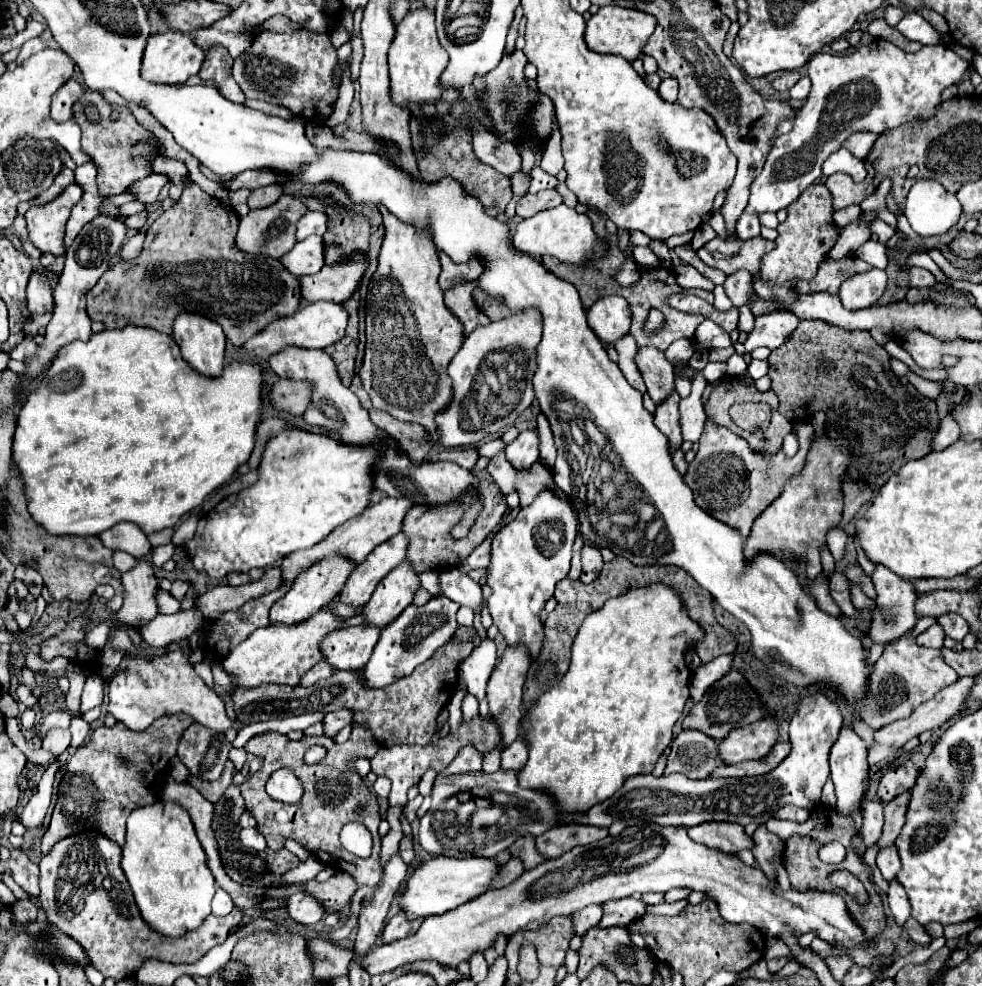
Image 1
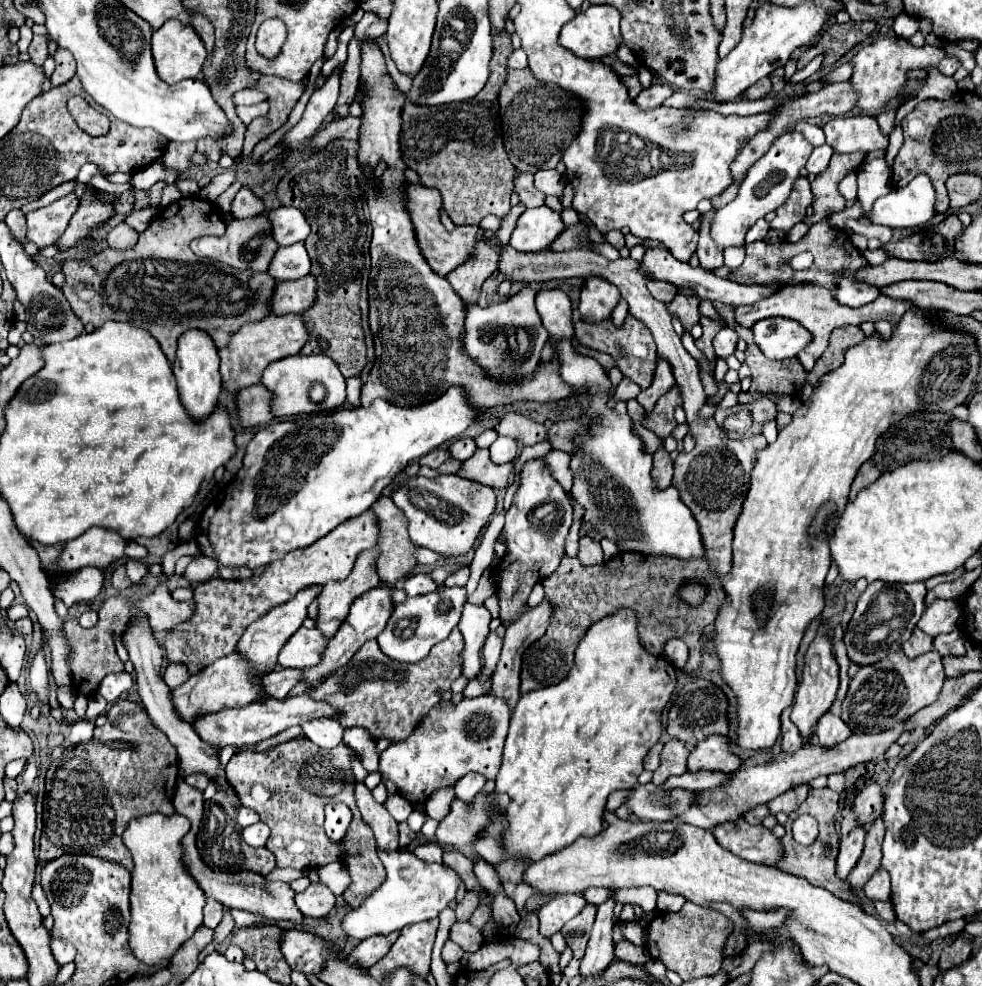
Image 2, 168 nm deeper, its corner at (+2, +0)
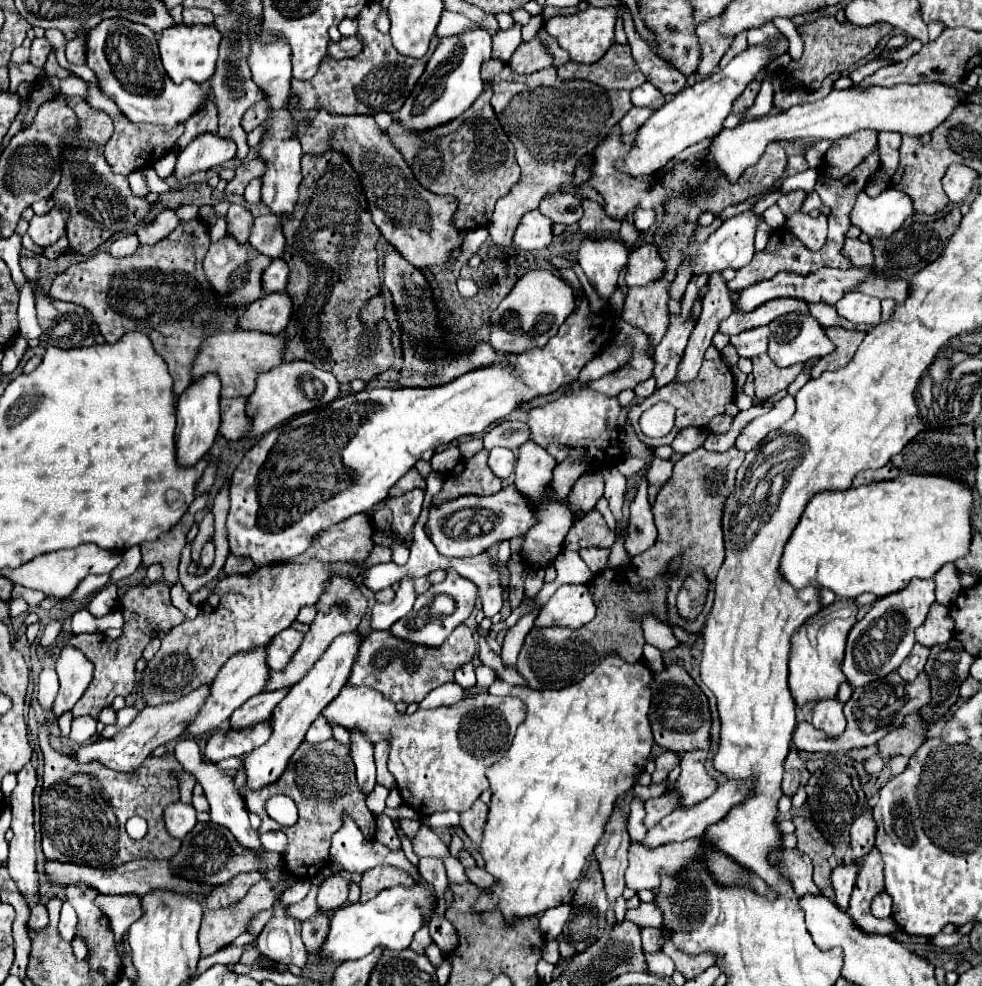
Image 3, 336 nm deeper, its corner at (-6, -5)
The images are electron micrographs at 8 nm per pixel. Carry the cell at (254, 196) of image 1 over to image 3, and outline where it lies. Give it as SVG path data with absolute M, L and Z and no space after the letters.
M231 205L225 221L227 221L227 235L231 235L237 243L247 243L247 235L251 231L251 213L243 205Z

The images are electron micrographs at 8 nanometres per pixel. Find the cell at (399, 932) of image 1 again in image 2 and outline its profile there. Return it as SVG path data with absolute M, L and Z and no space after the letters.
M399 932L391 934L377 934L373 938L365 938L355 946L355 950L349 954L349 962L357 962L363 968L371 968L375 962L379 962L395 944L399 938Z

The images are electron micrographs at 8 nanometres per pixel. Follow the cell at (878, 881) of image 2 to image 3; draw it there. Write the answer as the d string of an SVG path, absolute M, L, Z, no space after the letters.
M879 893L871 903L871 913L877 919L885 919L891 915L891 897L887 893Z

